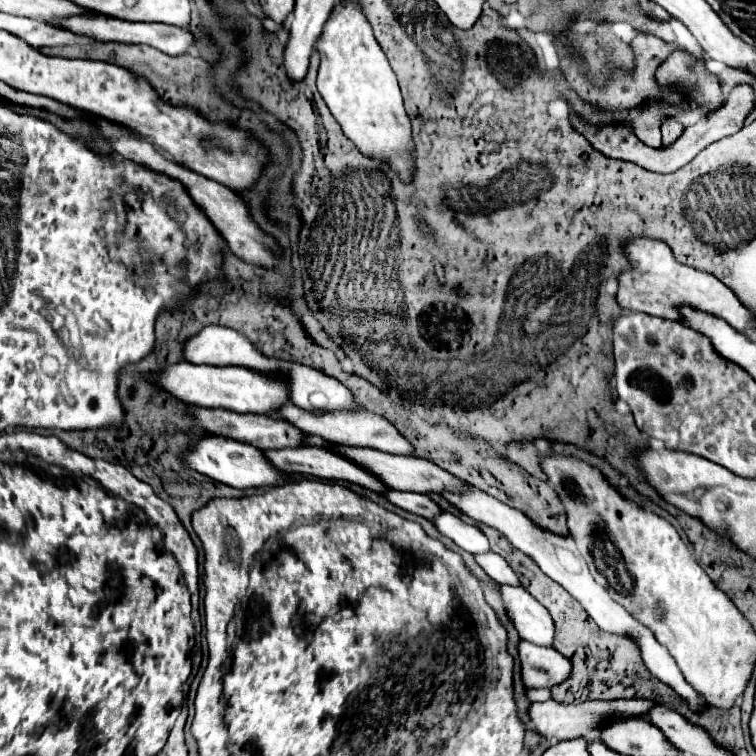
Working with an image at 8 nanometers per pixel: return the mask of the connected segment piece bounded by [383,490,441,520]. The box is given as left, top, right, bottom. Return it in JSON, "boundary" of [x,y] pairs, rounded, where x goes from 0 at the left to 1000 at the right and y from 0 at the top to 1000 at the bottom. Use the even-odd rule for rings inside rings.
{"boundary":[[[509,648],[507,653],[517,667],[538,675],[538,677],[546,677],[546,680],[554,680],[565,688],[573,688],[578,680],[583,680],[583,672],[562,653],[552,653],[552,651],[530,651],[530,648]]]}

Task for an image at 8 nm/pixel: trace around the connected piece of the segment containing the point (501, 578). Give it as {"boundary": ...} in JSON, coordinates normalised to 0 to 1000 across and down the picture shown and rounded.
{"boundary":[[[642,730],[642,733],[631,733],[628,743],[644,757],[644,762],[660,772],[679,772],[687,775],[687,767],[681,762],[681,757],[676,754],[676,749],[655,730]]]}

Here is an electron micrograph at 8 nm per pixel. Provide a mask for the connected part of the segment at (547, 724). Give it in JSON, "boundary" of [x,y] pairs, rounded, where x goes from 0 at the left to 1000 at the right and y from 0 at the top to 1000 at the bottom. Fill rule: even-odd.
{"boundary":[[[734,926],[724,929],[708,929],[700,934],[700,950],[708,960],[708,968],[721,974],[721,976],[734,976],[737,981],[753,979],[753,976],[766,976],[766,974],[779,974],[779,976],[792,976],[792,960],[800,958],[808,947],[856,947],[856,939],[861,939],[866,929],[858,926],[811,926],[811,929],[798,929],[798,926],[782,926],[782,929],[769,929],[769,931],[745,931]]]}

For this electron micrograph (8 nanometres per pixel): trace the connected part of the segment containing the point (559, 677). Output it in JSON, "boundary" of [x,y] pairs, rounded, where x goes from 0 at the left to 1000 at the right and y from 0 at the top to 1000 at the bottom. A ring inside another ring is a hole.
{"boundary":[[[689,847],[684,862],[694,907],[729,910],[753,894],[753,873],[734,857],[705,854],[702,849]]]}

